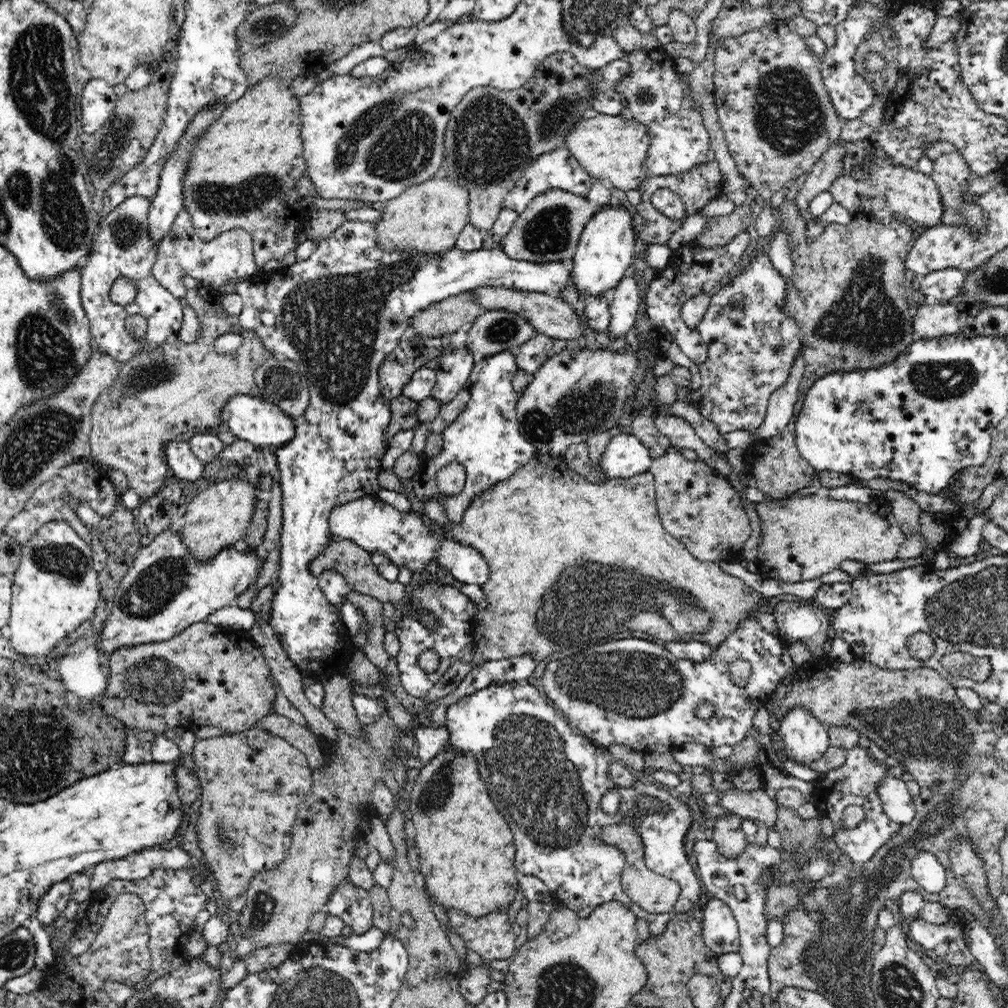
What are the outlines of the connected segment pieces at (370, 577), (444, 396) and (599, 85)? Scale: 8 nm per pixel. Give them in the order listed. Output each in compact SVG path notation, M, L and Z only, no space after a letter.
M330 536L328 538L328 546L324 548L324 552L318 558L308 563L309 572L316 577L326 569L334 569L342 574L352 592L376 598L382 603L399 603L405 596L405 586L397 581L382 579L382 576L380 576L380 573L372 562L371 553L360 548L360 546L354 544L351 540Z
M468 347L452 348L441 355L436 371L436 383L430 396L439 400L441 405L449 403L456 395L470 385L474 366L472 351Z
M627 59L614 60L600 69L596 69L594 78L590 80L590 87L596 89L593 98L593 110L597 114L619 116L627 108L625 100L616 86L632 72Z

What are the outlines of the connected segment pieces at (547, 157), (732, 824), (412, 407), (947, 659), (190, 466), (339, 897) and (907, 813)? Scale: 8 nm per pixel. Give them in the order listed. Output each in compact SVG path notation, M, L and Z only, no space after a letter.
M560 147L552 152L536 157L536 160L533 161L517 181L515 187L510 192L507 192L507 195L503 198L503 208L508 208L520 214L533 198L550 189L560 189L575 193L576 196L587 198L590 187L595 183L595 180L577 163L576 158L568 149Z
M731 813L713 822L713 841L716 843L717 851L726 858L740 856L749 841L742 831L743 818Z
M402 394L390 399L388 406L392 411L392 418L390 418L390 424L388 424L386 434L384 434L386 448L389 447L391 438L398 431L412 430L418 424L418 402Z
M952 652L942 656L941 664L944 669L954 676L978 682L990 678L992 670L990 659L964 652Z
M172 440L166 444L164 454L173 478L196 482L202 476L204 463L192 452L188 442Z
M344 878L329 895L324 913L339 916L356 934L364 934L372 928L372 901L367 890L354 886Z
M898 771L886 774L878 784L878 795L882 799L884 812L892 822L908 824L915 815L913 796L906 788L906 781L897 776Z

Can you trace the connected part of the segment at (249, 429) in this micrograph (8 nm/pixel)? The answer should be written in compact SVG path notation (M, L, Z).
M234 394L232 399L224 404L220 417L222 417L223 426L232 432L235 438L246 440L256 446L270 445L279 449L296 436L293 418L286 415L281 408L262 399L260 396Z

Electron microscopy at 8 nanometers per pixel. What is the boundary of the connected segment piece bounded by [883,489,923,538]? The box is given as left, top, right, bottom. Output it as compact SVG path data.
M890 489L883 493L887 498L890 508L897 518L899 527L907 538L918 534L920 531L920 513L923 511L920 506L900 491Z

